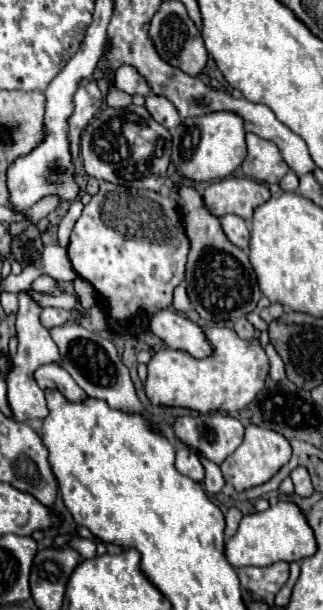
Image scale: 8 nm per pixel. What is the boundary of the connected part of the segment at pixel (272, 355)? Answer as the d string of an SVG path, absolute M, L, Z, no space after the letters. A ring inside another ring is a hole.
M271 344L265 346L265 352L267 352L269 360L271 360L271 380L273 382L281 382L285 378L285 370L283 370L283 362L281 362L279 354L275 352L275 348Z

